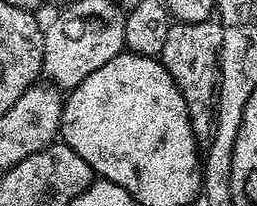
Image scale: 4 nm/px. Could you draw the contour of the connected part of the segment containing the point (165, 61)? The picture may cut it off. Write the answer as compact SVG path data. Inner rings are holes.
M218 20L175 22L165 36L165 48L161 55L163 67L169 76L173 76L185 100L195 137L203 144L210 142L215 132L215 100L219 88L219 49L222 39L223 25Z

